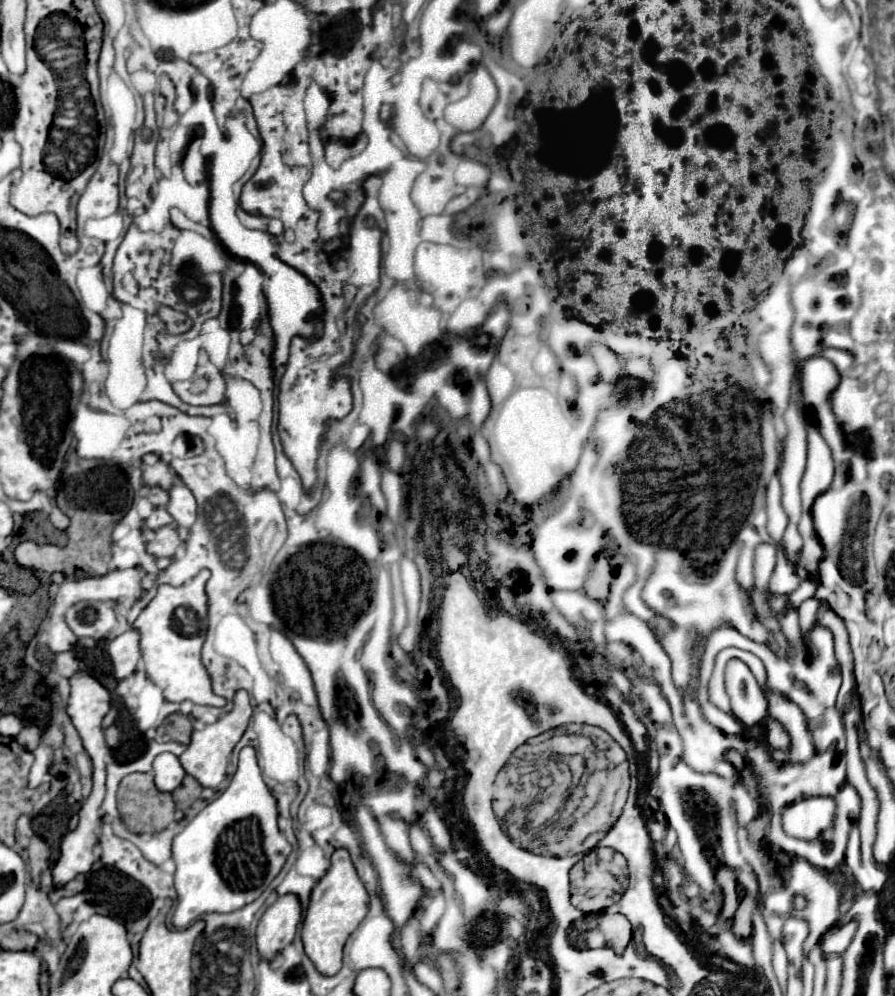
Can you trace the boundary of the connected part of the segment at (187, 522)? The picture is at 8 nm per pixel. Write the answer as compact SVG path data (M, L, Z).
M175 484L169 490L169 504L167 504L167 512L179 522L179 526L191 528L197 516L197 502L193 492L185 486L185 484Z

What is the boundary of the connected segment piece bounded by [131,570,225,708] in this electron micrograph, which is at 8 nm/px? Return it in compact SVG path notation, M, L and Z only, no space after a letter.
M203 570L179 588L159 586L157 596L139 614L131 628L141 634L141 652L147 676L165 692L169 702L191 700L199 706L225 706L225 698L213 694L211 676L201 662L201 646L207 632L207 592L205 582L211 572Z

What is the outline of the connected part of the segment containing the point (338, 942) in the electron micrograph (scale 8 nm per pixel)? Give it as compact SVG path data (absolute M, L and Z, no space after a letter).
M339 848L331 856L329 872L317 882L317 886L311 892L309 910L305 914L303 930L301 930L305 954L311 958L311 962L321 974L335 976L341 970L341 954L345 940L367 916L367 910L369 910L369 894L355 872L349 852Z

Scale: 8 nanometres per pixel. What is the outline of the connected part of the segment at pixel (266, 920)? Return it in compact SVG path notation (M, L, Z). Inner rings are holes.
M283 894L271 904L257 926L257 948L261 958L271 960L279 950L293 942L301 922L301 902L297 894Z

